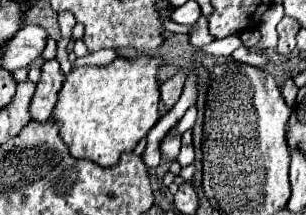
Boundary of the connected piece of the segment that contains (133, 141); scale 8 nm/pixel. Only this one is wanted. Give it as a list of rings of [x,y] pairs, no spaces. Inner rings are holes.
[[[117,57],[109,65],[77,67],[65,77],[51,117],[61,123],[61,139],[67,143],[73,157],[111,167],[119,161],[121,153],[135,149],[155,125],[153,117],[161,117],[157,81],[161,65],[163,61],[159,57]]]

